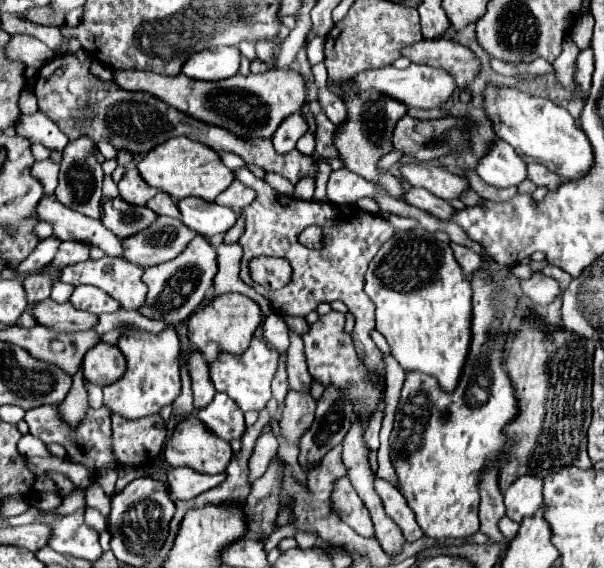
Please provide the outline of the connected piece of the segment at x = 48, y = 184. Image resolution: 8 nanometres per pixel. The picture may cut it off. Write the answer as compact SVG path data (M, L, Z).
M44 159L44 161L38 161L30 167L30 173L34 179L38 179L44 187L44 195L48 193L54 193L56 185L58 185L58 169L60 165L58 163L52 163L50 159Z

